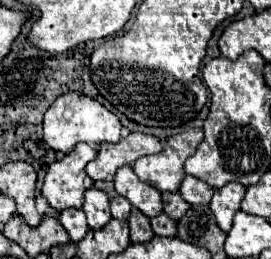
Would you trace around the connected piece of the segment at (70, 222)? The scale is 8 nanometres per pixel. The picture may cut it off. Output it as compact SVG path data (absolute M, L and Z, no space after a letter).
M67 208L67 210L61 212L59 222L61 222L61 226L67 230L71 242L79 242L79 240L85 238L87 232L89 232L89 226L85 224L85 212L83 212L83 210Z

